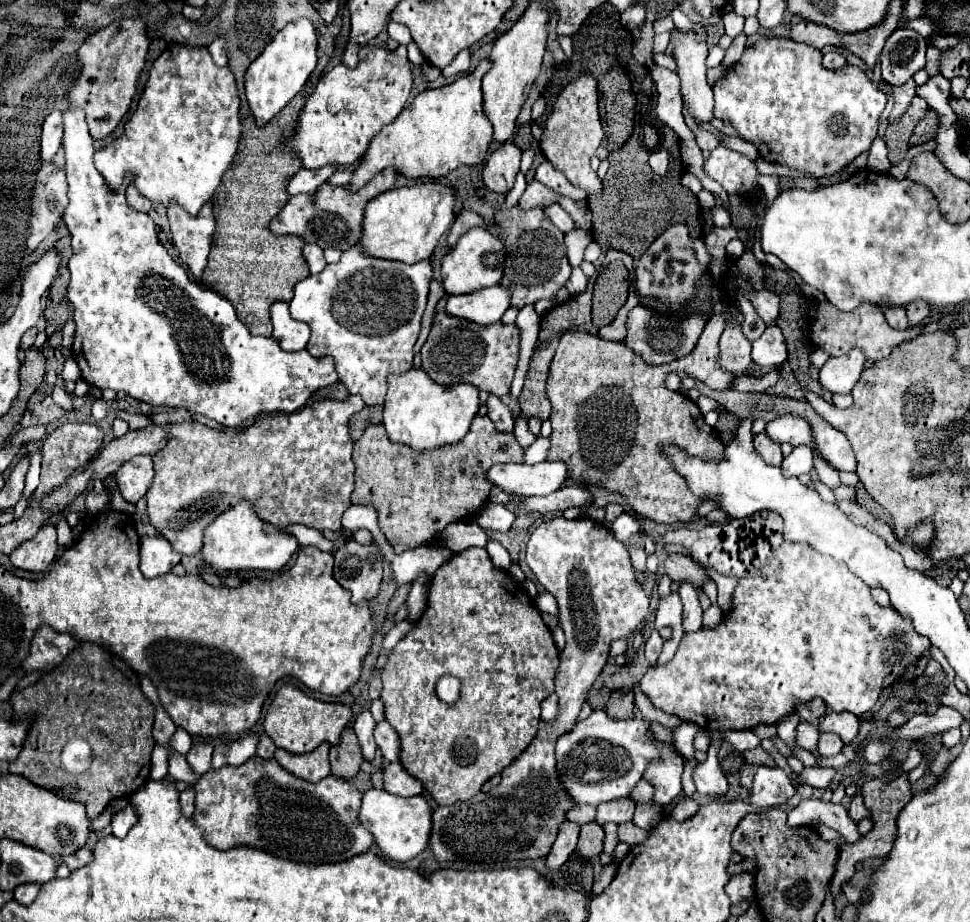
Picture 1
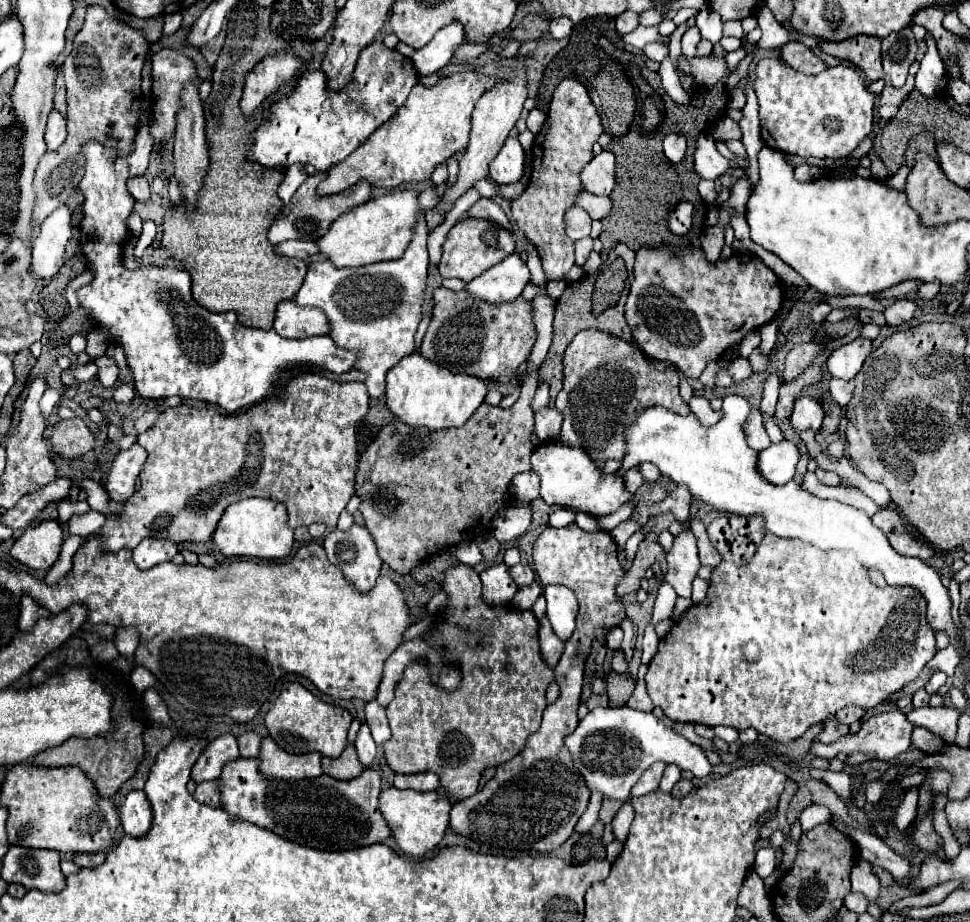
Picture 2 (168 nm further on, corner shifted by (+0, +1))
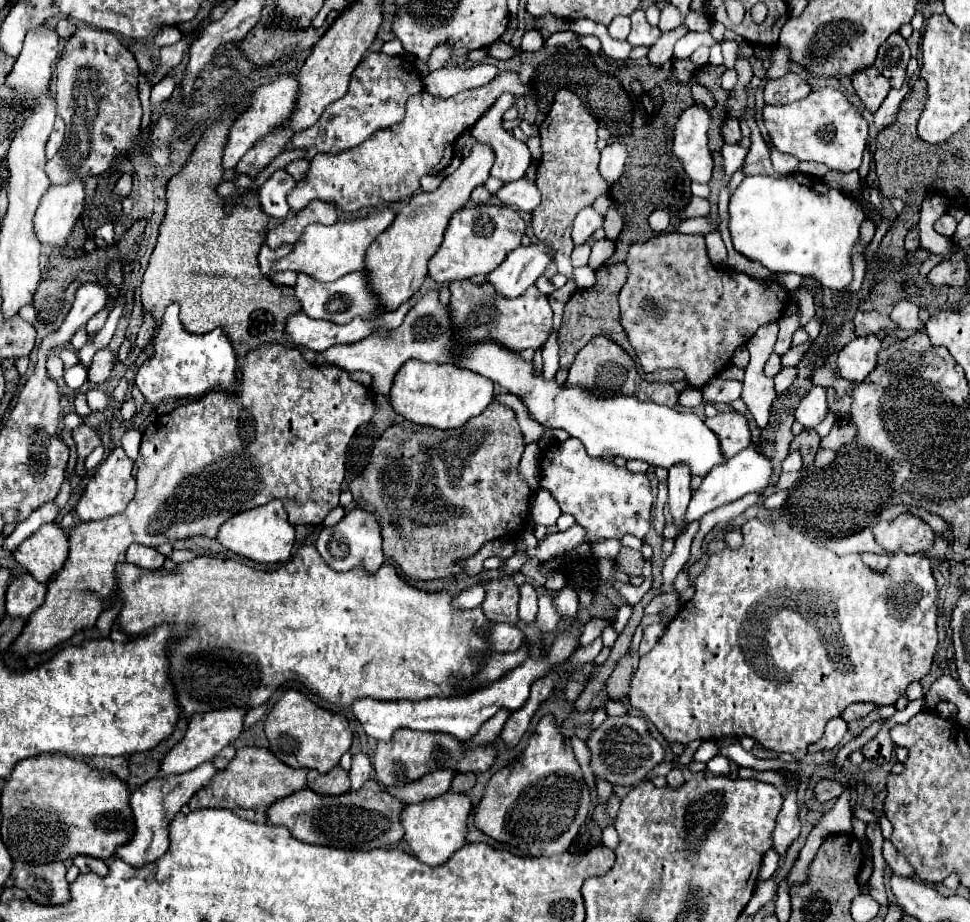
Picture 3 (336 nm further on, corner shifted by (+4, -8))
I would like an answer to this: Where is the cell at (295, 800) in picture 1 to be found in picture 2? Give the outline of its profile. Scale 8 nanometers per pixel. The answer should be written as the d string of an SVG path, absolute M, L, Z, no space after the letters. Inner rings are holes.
M237 758L223 768L219 778L221 782L221 800L223 808L229 814L241 816L243 820L267 828L291 842L311 846L317 850L353 850L369 844L383 842L391 836L391 828L379 810L379 794L381 794L381 776L375 770L363 770L359 778L339 782L321 774L313 780L267 780L259 774L257 758Z

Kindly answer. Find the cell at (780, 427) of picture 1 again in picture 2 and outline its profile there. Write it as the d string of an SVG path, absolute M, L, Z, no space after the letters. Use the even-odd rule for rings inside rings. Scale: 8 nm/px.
M801 396L795 400L795 408L793 408L789 422L791 422L791 428L795 428L799 432L803 432L803 430L817 432L821 428L823 416L825 416L825 410L817 398Z

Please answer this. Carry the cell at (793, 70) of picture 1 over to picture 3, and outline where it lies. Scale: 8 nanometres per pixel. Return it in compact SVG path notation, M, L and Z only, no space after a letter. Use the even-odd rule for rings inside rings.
M833 87L813 89L805 99L791 105L765 105L763 123L771 143L799 161L817 161L833 171L859 169L867 143L867 121L863 113L847 99L845 93Z

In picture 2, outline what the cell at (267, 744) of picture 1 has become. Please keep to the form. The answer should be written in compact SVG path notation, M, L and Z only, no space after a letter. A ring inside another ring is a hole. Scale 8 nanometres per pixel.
M245 732L245 734L237 736L239 756L241 758L257 758L259 756L259 742L261 742L261 736L255 732Z

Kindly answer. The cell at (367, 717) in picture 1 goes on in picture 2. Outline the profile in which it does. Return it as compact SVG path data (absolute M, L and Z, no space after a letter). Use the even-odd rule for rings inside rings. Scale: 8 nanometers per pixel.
M367 724L361 726L361 730L359 730L359 734L357 734L355 748L357 748L357 754L359 754L361 764L363 764L363 766L371 766L371 762L373 762L373 758L375 758L375 748L377 748L377 744L373 742L371 732L367 730Z

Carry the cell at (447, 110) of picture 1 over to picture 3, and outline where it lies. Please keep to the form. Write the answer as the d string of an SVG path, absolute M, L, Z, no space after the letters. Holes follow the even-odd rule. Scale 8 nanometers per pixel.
M503 71L491 83L461 91L451 99L437 99L427 91L413 95L401 123L377 131L371 139L349 151L337 155L315 155L307 177L297 181L295 191L287 195L291 209L301 211L313 199L321 199L335 201L341 211L357 211L361 207L379 207L383 203L415 195L421 177L443 173L443 169L453 159L455 139L471 129L479 117L483 117L493 107L499 95L507 91L515 95L531 93L531 89L519 83L515 71Z

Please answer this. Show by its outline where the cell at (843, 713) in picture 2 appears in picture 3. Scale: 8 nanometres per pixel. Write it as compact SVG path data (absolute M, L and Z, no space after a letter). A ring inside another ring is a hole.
M853 703L853 705L849 705L849 707L843 711L841 717L843 717L843 721L851 723L851 721L855 721L855 719L861 719L861 717L869 715L873 709L875 709L875 705L871 705L871 703Z

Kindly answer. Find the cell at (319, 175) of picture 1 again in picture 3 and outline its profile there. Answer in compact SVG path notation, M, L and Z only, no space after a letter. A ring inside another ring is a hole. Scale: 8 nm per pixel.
M285 169L275 171L259 187L259 201L261 201L263 211L267 211L267 215L271 215L275 219L285 219L291 211L291 207L287 203L287 193L291 193L295 189L295 183L297 181Z

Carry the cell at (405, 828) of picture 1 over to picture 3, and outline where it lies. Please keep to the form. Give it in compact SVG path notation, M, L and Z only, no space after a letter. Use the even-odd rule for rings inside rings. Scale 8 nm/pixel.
M443 793L435 799L427 799L415 805L407 805L401 811L401 823L405 831L405 843L411 847L413 855L425 865L441 865L457 849L465 845L467 817L471 813L471 801L461 793Z

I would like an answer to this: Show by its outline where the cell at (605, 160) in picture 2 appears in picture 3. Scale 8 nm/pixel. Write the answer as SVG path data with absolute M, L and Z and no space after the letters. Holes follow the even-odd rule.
M621 143L607 145L607 147L601 151L599 173L603 175L603 179L605 179L609 185L613 185L613 183L619 179L619 175L623 173L625 159L627 159L627 149L625 149L625 145L621 145Z

